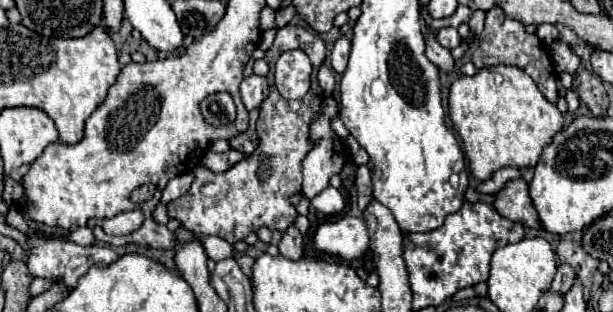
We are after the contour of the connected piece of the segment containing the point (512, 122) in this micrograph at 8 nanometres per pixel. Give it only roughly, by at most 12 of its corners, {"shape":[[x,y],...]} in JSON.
{"shape":[[517,66],[449,90],[481,182],[533,168],[563,114]]}

